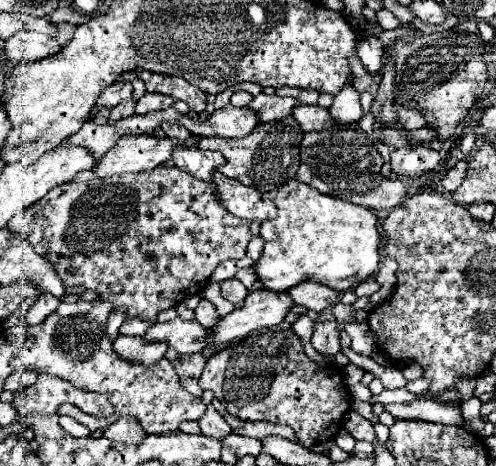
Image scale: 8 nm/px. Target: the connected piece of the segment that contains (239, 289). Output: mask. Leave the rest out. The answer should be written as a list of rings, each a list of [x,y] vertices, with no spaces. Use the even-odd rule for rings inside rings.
[[[235,277],[233,279],[227,279],[227,281],[223,281],[221,283],[221,295],[227,299],[227,301],[231,301],[233,305],[241,305],[243,303],[243,299],[247,297],[247,289],[245,289],[245,285],[241,283],[241,281],[237,281]]]

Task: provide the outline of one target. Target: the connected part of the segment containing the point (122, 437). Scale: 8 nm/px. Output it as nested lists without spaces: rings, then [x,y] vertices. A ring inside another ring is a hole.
[[[119,419],[115,421],[109,429],[103,431],[103,435],[107,435],[107,439],[113,439],[113,441],[123,441],[123,443],[141,443],[145,439],[145,431],[143,427],[133,421],[133,419]]]

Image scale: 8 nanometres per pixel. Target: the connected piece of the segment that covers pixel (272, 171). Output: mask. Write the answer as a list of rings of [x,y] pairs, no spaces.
[[[287,117],[281,121],[261,123],[255,127],[255,131],[243,139],[213,139],[203,137],[197,147],[219,151],[225,157],[225,165],[221,165],[217,171],[225,177],[237,179],[239,183],[247,187],[255,187],[261,193],[275,191],[283,187],[283,183],[291,181],[295,177],[295,171],[299,167],[299,143],[303,139],[303,129],[299,127],[295,117]]]

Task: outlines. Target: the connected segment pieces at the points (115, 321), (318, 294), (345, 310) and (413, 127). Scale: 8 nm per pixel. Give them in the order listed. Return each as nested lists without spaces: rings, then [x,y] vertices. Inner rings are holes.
[[[119,307],[114,310],[107,321],[106,335],[114,341],[118,337],[118,331],[126,318],[125,307]]]
[[[299,283],[299,287],[293,287],[289,293],[297,305],[303,305],[317,313],[325,311],[327,307],[339,301],[339,291],[331,287],[323,287],[319,283]]]
[[[337,303],[333,307],[333,317],[337,319],[339,325],[345,325],[345,323],[351,323],[355,321],[355,309],[351,305],[343,305],[343,303]]]
[[[395,105],[395,109],[397,109],[397,115],[399,115],[401,125],[403,125],[407,131],[417,131],[417,129],[421,129],[421,127],[425,125],[425,123],[423,123],[423,115],[419,115],[417,111],[411,111],[411,109],[403,107],[403,105]]]

